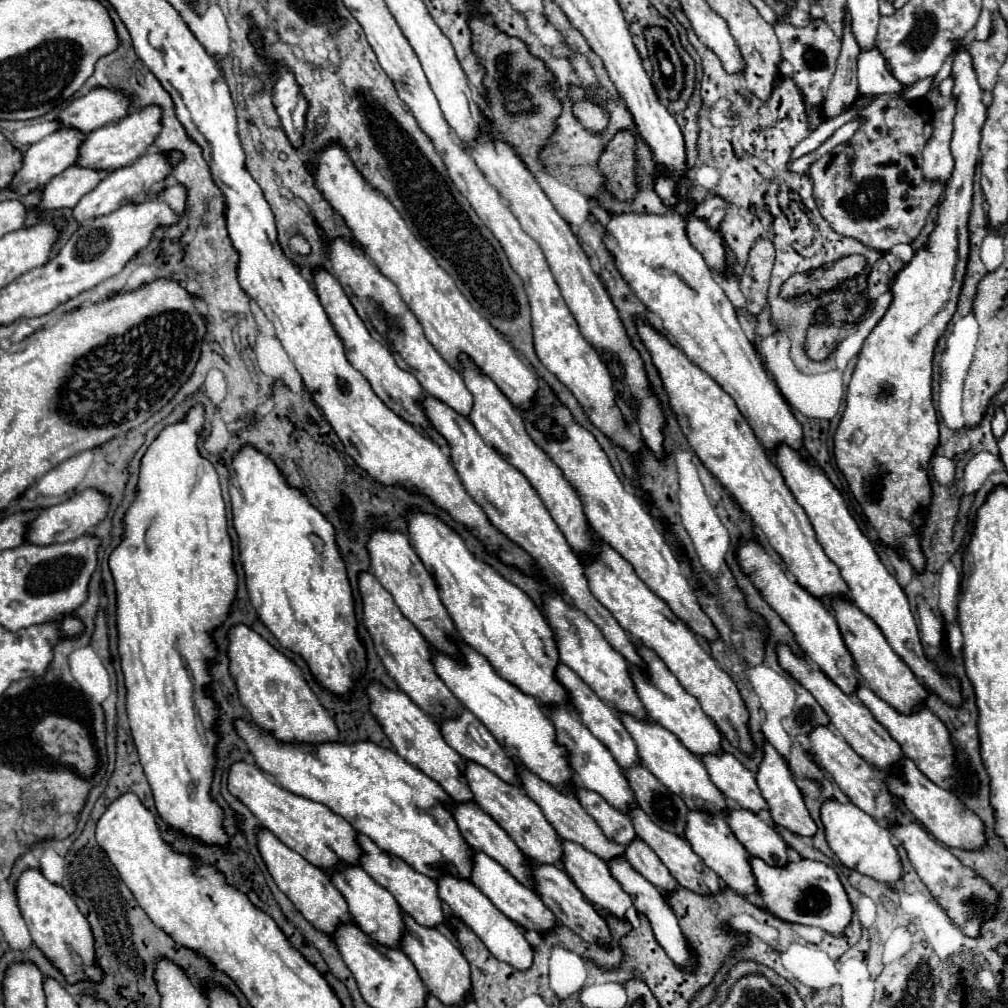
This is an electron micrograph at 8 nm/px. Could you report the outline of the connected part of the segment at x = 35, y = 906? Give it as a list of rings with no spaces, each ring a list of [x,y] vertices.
[[[25,870],[17,880],[17,900],[23,920],[31,932],[33,942],[43,950],[43,954],[63,972],[67,982],[75,980],[101,980],[101,970],[95,966],[95,948],[89,922],[79,912],[73,898],[63,886],[49,882],[39,870]]]

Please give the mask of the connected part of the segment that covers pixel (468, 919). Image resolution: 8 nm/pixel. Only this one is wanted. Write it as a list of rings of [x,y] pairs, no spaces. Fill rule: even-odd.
[[[441,874],[441,878],[437,878],[437,892],[439,898],[451,908],[451,912],[455,916],[459,916],[487,946],[487,950],[501,962],[511,964],[513,968],[519,970],[527,970],[533,962],[533,948],[531,944],[525,940],[525,934],[519,932],[517,924],[511,922],[501,910],[497,910],[493,906],[493,902],[471,882],[465,878],[457,878],[453,874]]]

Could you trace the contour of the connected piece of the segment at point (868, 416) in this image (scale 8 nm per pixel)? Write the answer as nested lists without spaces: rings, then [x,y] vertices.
[[[955,50],[951,78],[955,82],[951,96],[957,100],[955,130],[951,138],[955,170],[945,188],[945,200],[939,208],[937,226],[929,236],[927,248],[921,248],[891,282],[893,302],[863,342],[849,382],[847,406],[835,432],[837,466],[845,474],[869,524],[877,530],[879,538],[889,548],[899,550],[917,572],[925,566],[917,536],[917,526],[923,520],[919,508],[927,506],[931,500],[927,470],[939,442],[939,424],[931,392],[933,352],[957,308],[965,276],[973,174],[979,154],[981,128],[987,114],[983,88],[977,82],[969,50]]]

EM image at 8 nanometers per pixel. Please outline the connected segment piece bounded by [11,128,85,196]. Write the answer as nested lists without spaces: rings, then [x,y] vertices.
[[[61,128],[61,130],[55,130],[53,134],[45,136],[43,140],[35,142],[29,146],[29,150],[23,154],[23,160],[21,160],[21,170],[15,172],[13,176],[13,190],[23,196],[23,194],[29,194],[33,190],[37,190],[39,186],[45,186],[53,176],[61,174],[65,168],[73,166],[75,160],[77,160],[77,144],[81,144],[81,140],[85,140],[85,136],[73,128]]]

